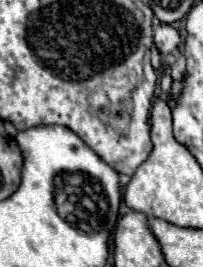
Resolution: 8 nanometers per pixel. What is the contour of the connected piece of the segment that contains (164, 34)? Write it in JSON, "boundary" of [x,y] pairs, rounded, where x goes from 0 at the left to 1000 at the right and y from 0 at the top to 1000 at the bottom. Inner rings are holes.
{"boundary":[[[793,90],[764,112],[754,142],[764,142],[764,180],[793,195],[793,210],[862,195],[872,172],[882,172],[882,150],[892,150],[882,120],[852,97],[833,97],[833,90]]]}

